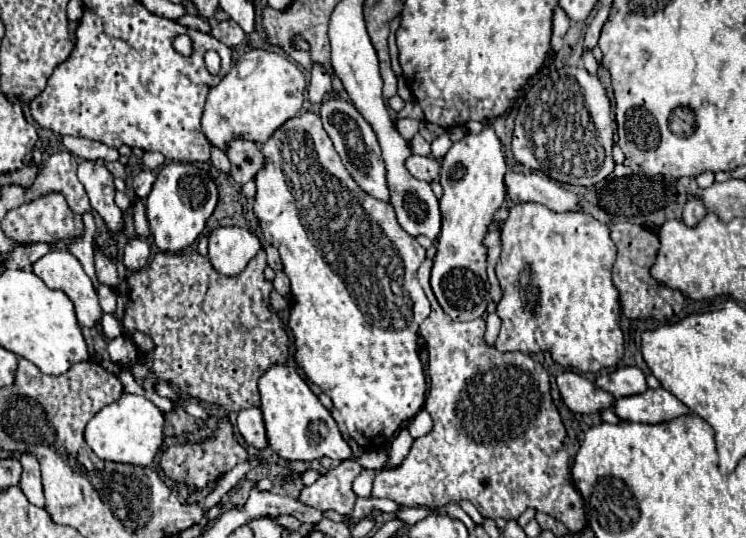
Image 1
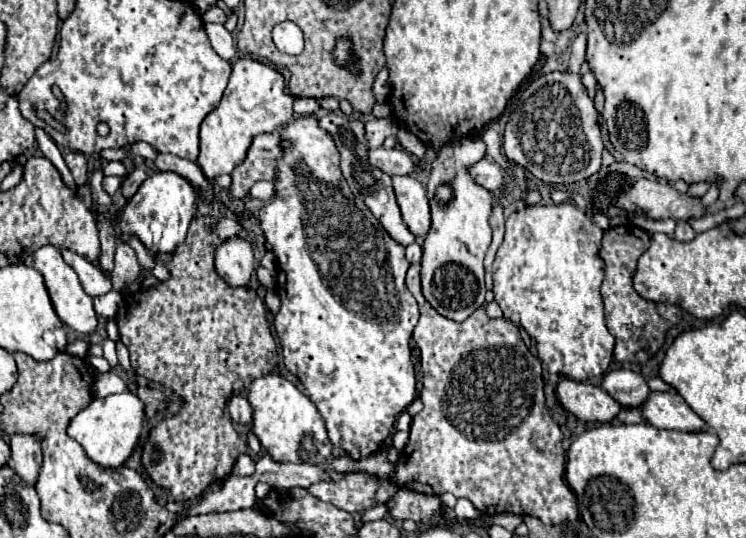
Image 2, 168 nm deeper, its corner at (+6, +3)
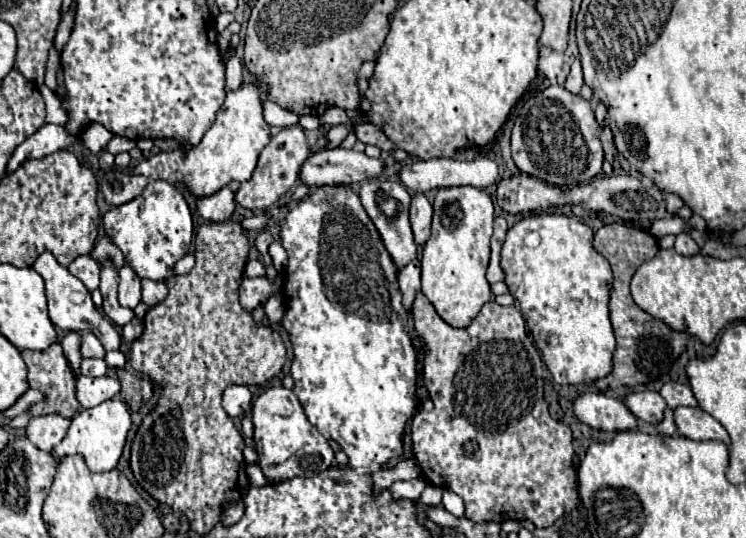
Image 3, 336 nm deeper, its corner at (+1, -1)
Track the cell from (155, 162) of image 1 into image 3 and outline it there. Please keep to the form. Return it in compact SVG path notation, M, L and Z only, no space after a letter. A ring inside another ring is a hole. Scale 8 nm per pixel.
M224 187L210 197L198 199L196 205L198 205L198 211L204 219L214 221L214 223L222 223L232 217L236 201L234 201L234 193L230 191L230 187Z

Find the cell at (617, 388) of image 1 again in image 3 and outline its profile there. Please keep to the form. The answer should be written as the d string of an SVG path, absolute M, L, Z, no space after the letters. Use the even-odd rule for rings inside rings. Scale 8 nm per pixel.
M640 391L640 393L632 393L624 399L626 407L642 421L658 425L664 419L664 409L666 409L666 401L662 399L660 393L656 391Z

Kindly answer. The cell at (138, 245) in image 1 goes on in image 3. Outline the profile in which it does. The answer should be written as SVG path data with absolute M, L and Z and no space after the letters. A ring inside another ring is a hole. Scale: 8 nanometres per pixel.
M124 265L120 269L118 301L120 301L122 307L128 307L128 309L134 309L142 301L142 297L140 297L140 279L132 271L132 267L128 267L128 265Z

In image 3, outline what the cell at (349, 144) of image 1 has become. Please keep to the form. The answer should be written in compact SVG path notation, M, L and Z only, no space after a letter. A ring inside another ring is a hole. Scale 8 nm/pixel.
M368 181L368 183L362 183L362 187L360 187L360 201L362 201L368 217L376 225L376 229L382 237L382 243L384 243L386 251L390 253L396 269L406 267L418 255L414 237L412 237L412 229L410 229L410 221L408 221L410 199L412 199L412 195L410 195L410 191L406 191L406 187L402 183Z

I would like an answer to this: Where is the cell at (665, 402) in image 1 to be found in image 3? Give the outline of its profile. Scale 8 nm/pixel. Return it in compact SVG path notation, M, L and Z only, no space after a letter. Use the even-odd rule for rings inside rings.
M676 407L674 417L676 417L678 433L682 433L684 437L694 439L694 441L716 439L716 441L730 445L730 437L726 433L726 429L712 415L708 415L704 409L700 409L700 407Z

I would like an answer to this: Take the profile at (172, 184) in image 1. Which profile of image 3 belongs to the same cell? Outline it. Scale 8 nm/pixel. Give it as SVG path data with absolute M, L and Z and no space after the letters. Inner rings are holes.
M150 181L142 195L118 205L102 217L104 233L124 253L124 261L138 277L166 281L174 275L174 263L190 251L194 223L184 195L168 181Z

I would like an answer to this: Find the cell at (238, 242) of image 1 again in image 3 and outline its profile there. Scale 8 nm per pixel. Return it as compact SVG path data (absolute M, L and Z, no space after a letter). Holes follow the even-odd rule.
M254 277L242 279L240 285L240 303L244 311L252 313L256 307L264 305L270 297L282 293L282 281L280 279L268 279L268 277Z

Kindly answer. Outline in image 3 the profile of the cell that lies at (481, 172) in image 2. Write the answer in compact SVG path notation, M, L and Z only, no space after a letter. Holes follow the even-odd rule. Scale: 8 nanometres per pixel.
M436 157L436 159L414 161L414 163L404 165L398 171L398 179L400 179L400 183L404 183L414 193L426 193L426 191L432 191L432 189L454 187L454 185L472 185L472 187L482 189L482 187L488 187L488 185L496 183L498 165L492 159L488 159L488 157L478 157L474 161L456 161L456 159Z

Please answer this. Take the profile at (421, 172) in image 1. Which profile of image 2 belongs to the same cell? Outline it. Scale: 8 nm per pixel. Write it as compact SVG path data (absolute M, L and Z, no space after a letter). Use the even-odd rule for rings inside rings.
M403 147L373 149L369 159L387 175L409 175L415 171L415 163L417 163L415 157L409 151L405 151Z

